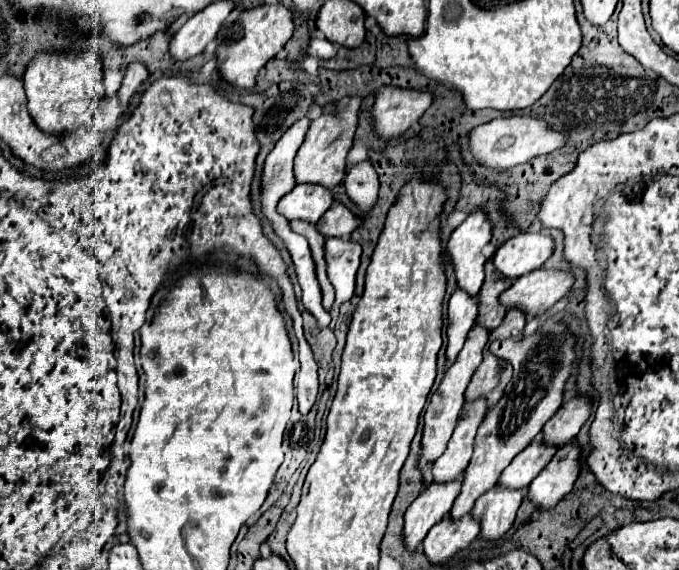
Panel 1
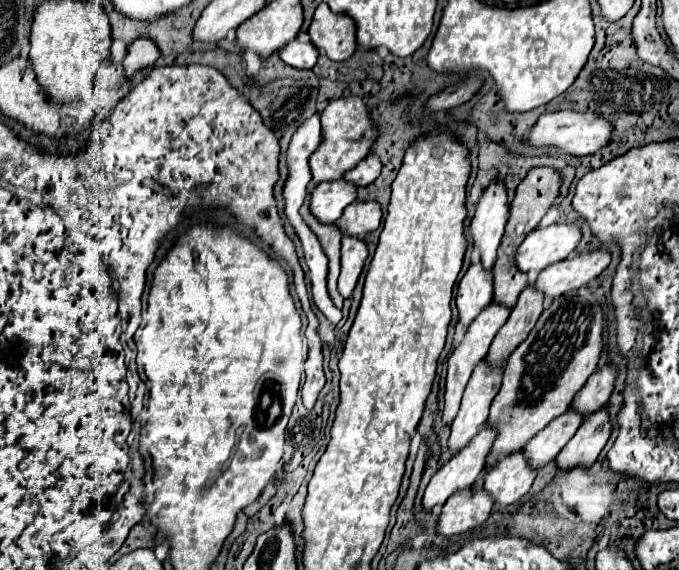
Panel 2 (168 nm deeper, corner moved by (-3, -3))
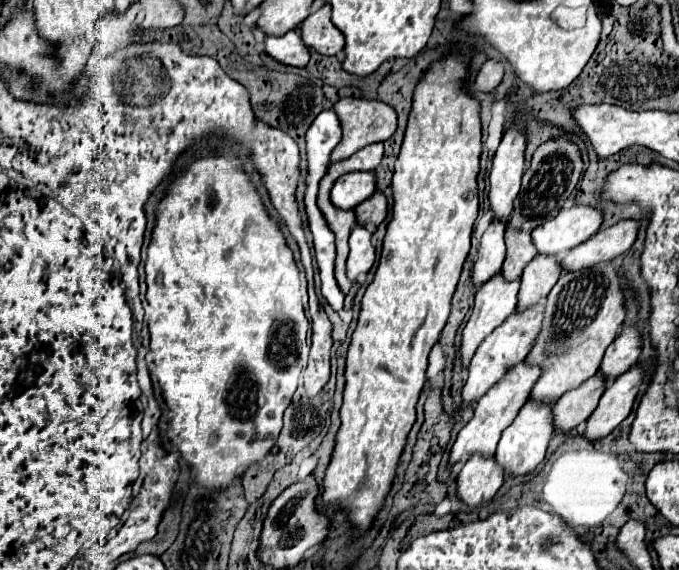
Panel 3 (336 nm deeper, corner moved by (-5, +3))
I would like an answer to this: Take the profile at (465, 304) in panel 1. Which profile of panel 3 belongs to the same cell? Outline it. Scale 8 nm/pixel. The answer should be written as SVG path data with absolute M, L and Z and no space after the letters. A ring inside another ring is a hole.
M492 220L490 226L486 228L480 248L478 248L478 260L472 270L472 280L474 284L484 284L488 276L494 276L494 272L500 272L504 256L506 256L506 246L504 246L504 220Z

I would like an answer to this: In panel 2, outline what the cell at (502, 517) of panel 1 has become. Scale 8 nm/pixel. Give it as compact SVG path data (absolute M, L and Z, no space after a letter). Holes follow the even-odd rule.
M518 450L516 454L510 454L498 462L492 472L486 474L484 490L494 498L500 510L506 510L528 494L534 476L536 472L524 462L524 450Z

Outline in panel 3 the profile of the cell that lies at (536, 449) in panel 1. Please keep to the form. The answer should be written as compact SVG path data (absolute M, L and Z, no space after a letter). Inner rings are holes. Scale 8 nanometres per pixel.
M602 374L590 376L580 386L568 390L554 404L554 428L562 434L574 430L578 424L586 422L596 410L600 396L604 394L606 378Z

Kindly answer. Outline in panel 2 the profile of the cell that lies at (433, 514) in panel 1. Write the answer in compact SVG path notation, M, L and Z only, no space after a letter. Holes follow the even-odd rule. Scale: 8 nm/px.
M484 426L480 434L476 434L476 438L464 450L460 450L460 454L452 456L432 476L422 498L424 512L432 512L436 506L442 506L452 494L468 490L472 486L472 482L484 468L484 460L494 442L494 436L496 432Z

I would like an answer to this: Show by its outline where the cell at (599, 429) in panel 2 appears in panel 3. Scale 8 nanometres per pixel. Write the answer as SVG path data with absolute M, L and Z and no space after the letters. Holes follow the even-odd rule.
M636 364L606 386L606 392L602 394L598 408L586 422L584 434L588 440L594 442L608 436L630 414L642 378L644 378L644 368Z

